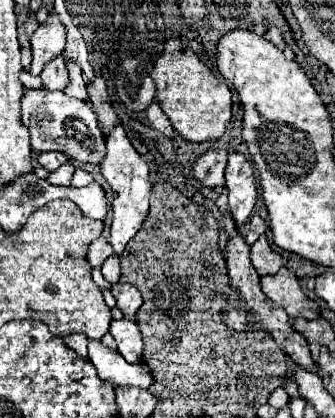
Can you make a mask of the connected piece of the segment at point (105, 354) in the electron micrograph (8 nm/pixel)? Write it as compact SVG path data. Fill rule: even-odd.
M89 340L89 360L99 372L101 380L109 380L115 386L139 386L149 388L153 384L151 370L145 364L129 364L117 352L107 348L99 340Z

